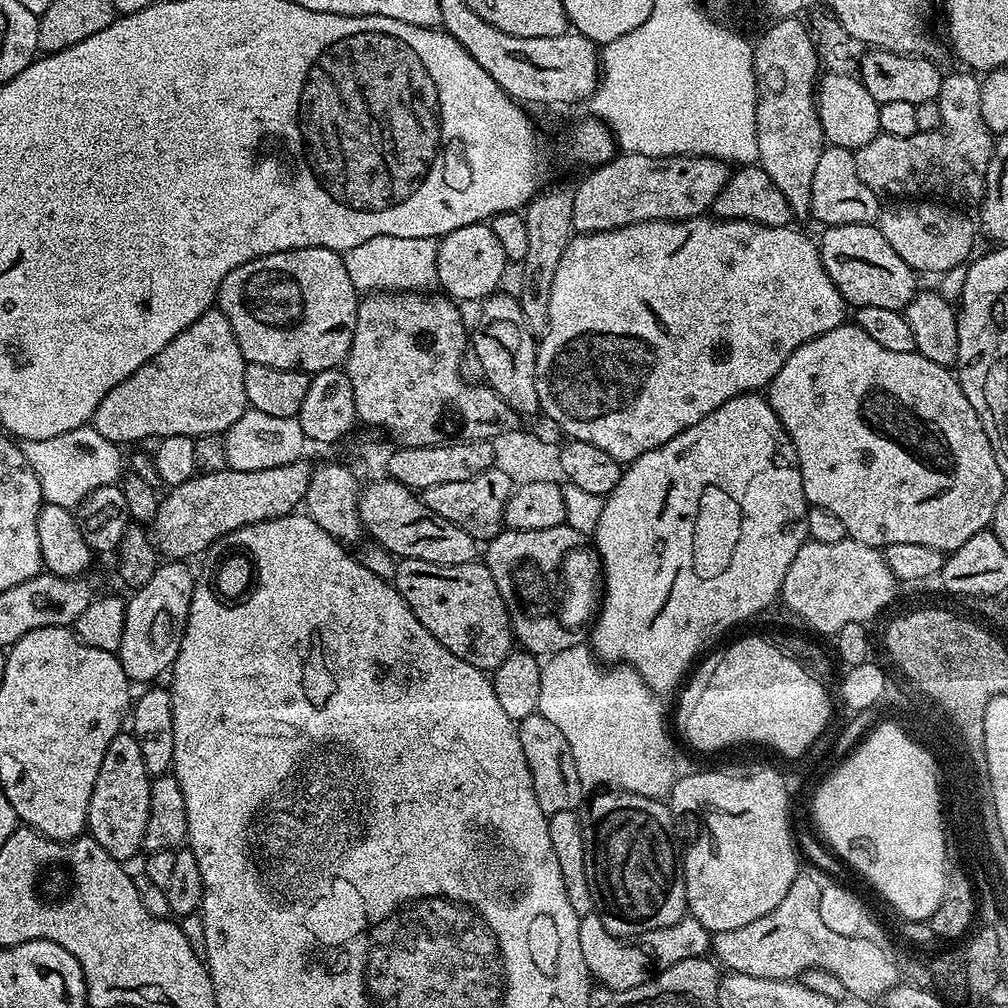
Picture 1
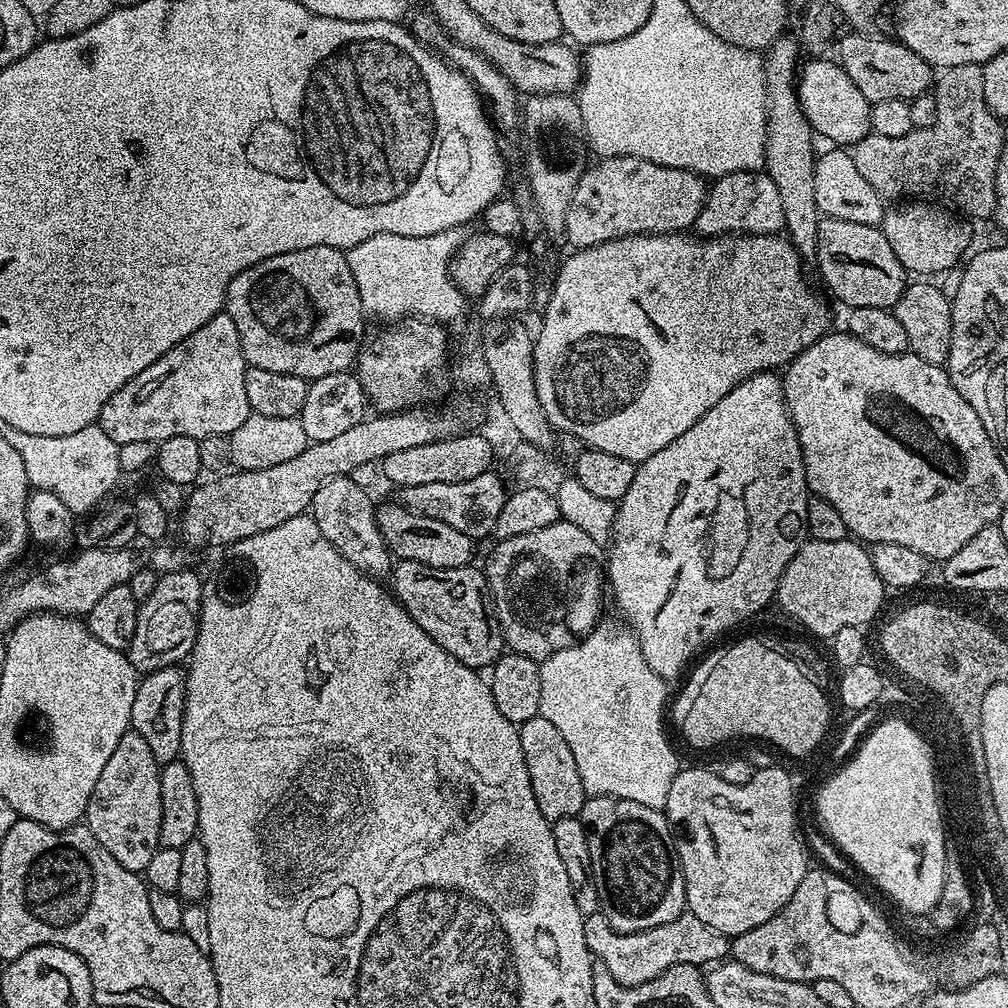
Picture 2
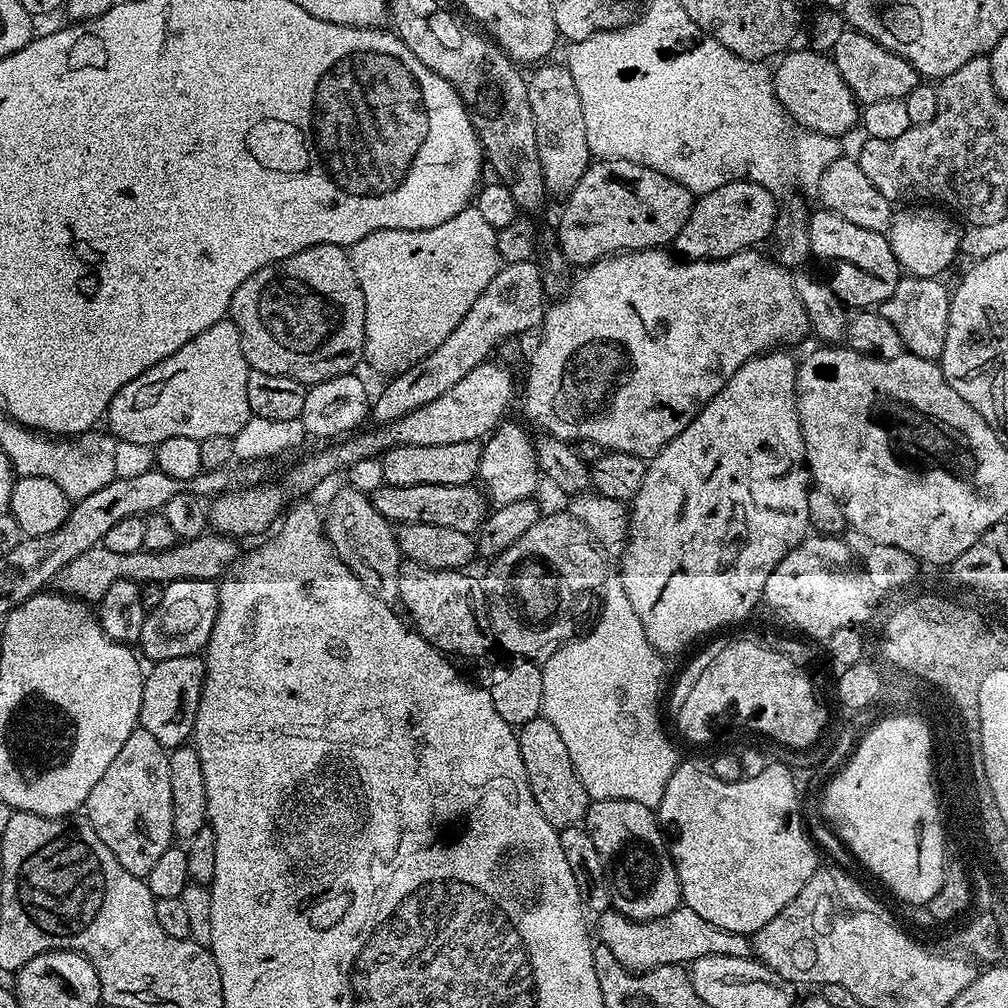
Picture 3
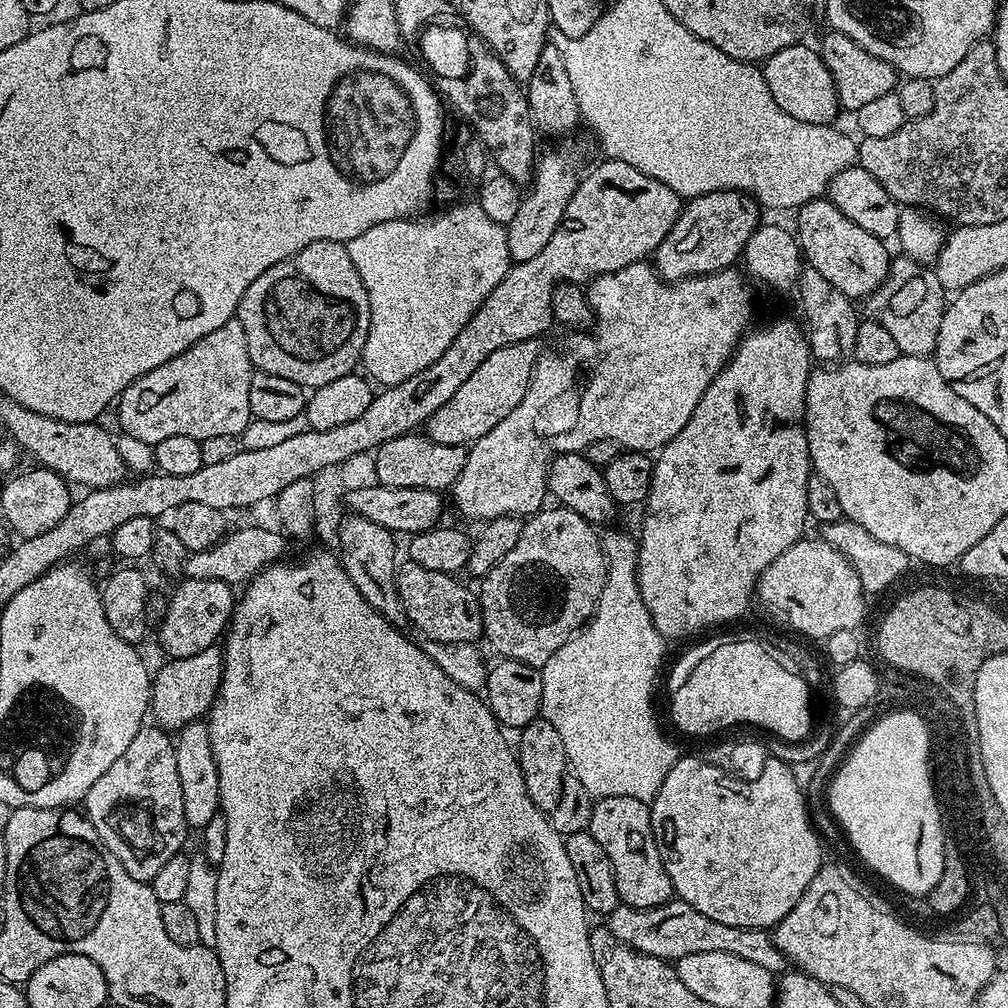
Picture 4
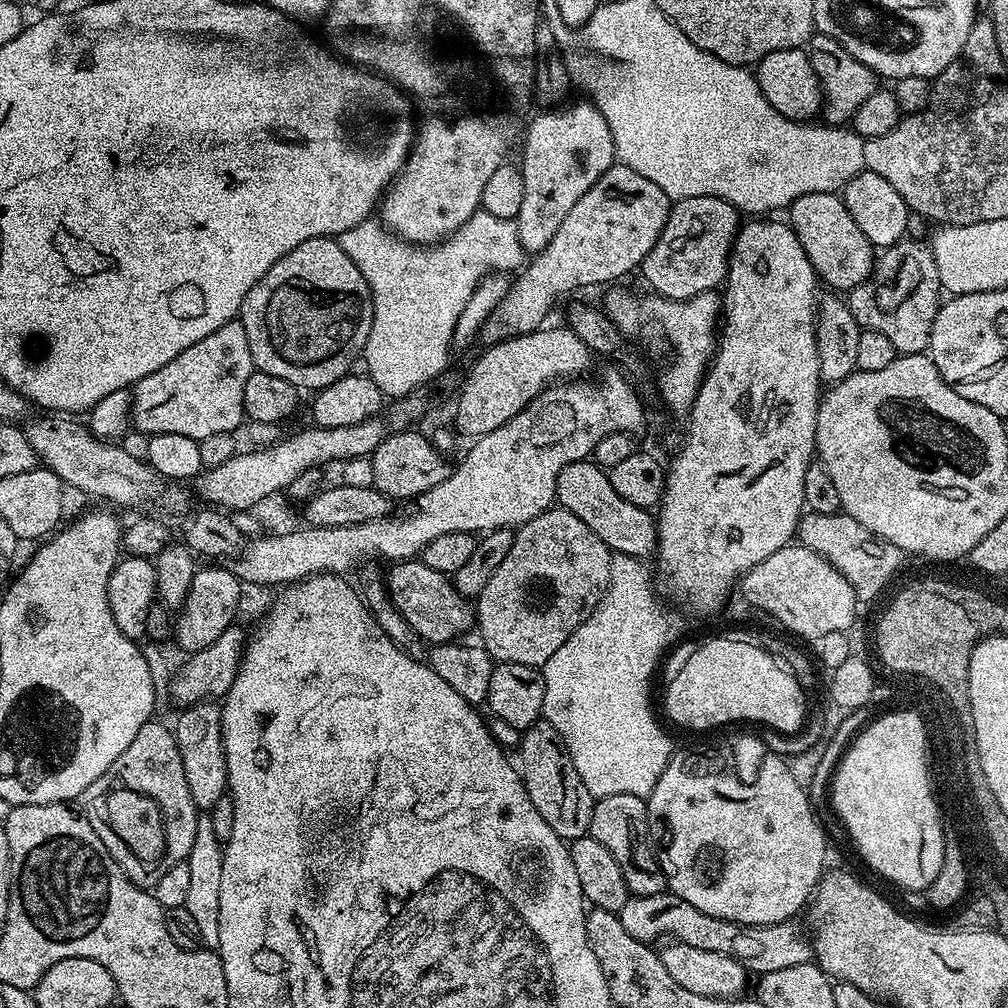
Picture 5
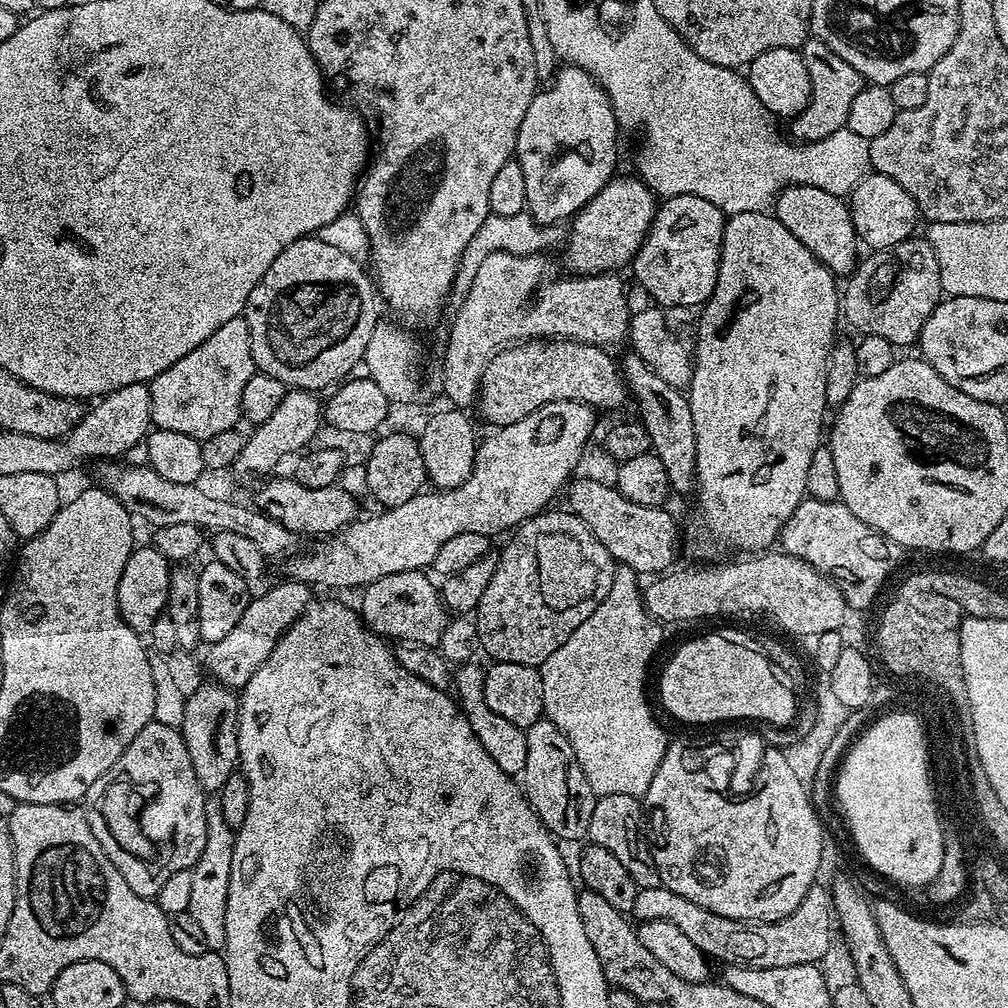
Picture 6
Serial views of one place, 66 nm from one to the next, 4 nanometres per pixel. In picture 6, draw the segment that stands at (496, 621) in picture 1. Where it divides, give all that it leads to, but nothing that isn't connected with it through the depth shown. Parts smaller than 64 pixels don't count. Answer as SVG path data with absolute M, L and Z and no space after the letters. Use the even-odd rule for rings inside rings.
M402 570L398 574L386 574L386 578L378 578L372 584L363 589L364 597L358 603L358 611L361 620L367 624L368 629L383 636L389 641L409 640L410 642L422 642L429 646L436 646L440 643L440 635L450 619L450 613L444 607L443 600L440 599L440 589L434 583L433 577L424 570Z

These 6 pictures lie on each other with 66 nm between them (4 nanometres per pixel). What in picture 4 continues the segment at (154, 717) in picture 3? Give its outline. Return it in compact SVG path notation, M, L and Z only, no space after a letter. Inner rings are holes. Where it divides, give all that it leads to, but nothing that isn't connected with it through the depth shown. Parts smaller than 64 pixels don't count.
M213 646L190 658L168 658L150 680L150 716L165 730L179 730L188 724L195 724L207 717L212 703L216 701L216 691L220 688L224 673L224 653Z

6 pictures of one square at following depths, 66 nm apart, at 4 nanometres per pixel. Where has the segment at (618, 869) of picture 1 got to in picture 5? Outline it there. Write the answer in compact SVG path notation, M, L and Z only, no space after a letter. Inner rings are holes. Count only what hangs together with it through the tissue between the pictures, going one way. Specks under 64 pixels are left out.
M634 794L599 797L593 803L588 830L591 836L610 850L610 854L614 854L618 866L622 866L622 874L631 895L649 896L665 891L664 873L660 870L660 861L656 859L648 834L648 806L645 797Z

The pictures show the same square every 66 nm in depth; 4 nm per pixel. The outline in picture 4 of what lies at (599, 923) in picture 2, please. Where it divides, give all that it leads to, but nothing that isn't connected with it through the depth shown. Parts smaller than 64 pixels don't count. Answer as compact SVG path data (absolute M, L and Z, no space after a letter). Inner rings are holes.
M679 898L667 900L653 908L631 908L621 903L615 910L607 913L606 926L614 934L614 938L618 938L618 942L659 960L675 962L686 954L722 950L726 954L738 954L738 958L746 958L746 962L754 962L773 974L783 973L786 968L784 956L765 929L739 928L714 922L714 918L706 918L706 914L694 910L694 906Z

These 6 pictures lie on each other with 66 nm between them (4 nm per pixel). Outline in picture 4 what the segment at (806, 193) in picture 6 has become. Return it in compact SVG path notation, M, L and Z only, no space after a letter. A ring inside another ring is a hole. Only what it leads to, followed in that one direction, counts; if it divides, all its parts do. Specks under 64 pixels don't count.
M821 198L806 202L795 213L794 235L799 243L807 267L818 270L834 290L846 294L853 302L863 301L872 292L877 292L888 277L889 245L879 240L870 230L862 230L850 222L831 200Z

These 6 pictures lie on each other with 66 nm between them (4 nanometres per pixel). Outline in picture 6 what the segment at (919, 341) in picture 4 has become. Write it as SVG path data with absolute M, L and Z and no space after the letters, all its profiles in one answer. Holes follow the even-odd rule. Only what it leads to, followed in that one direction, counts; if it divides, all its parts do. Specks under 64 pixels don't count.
M909 238L898 242L893 248L873 251L865 260L863 257L847 277L848 285L842 288L842 316L845 321L848 319L849 326L866 336L886 338L886 342L900 350L904 350L907 344L915 345L919 341L922 326L926 326L930 314L942 299L938 258L932 244L927 238L916 239Z

